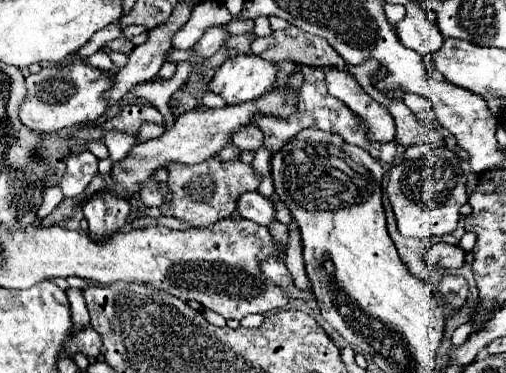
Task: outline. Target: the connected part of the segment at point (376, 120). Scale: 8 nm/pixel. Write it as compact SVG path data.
M332 67L326 71L326 85L328 85L328 93L332 93L332 97L336 97L344 105L348 105L364 121L364 125L368 125L368 135L372 141L386 143L386 141L394 139L394 135L396 135L394 117L390 115L390 111L384 105L374 101L358 85L354 75Z

